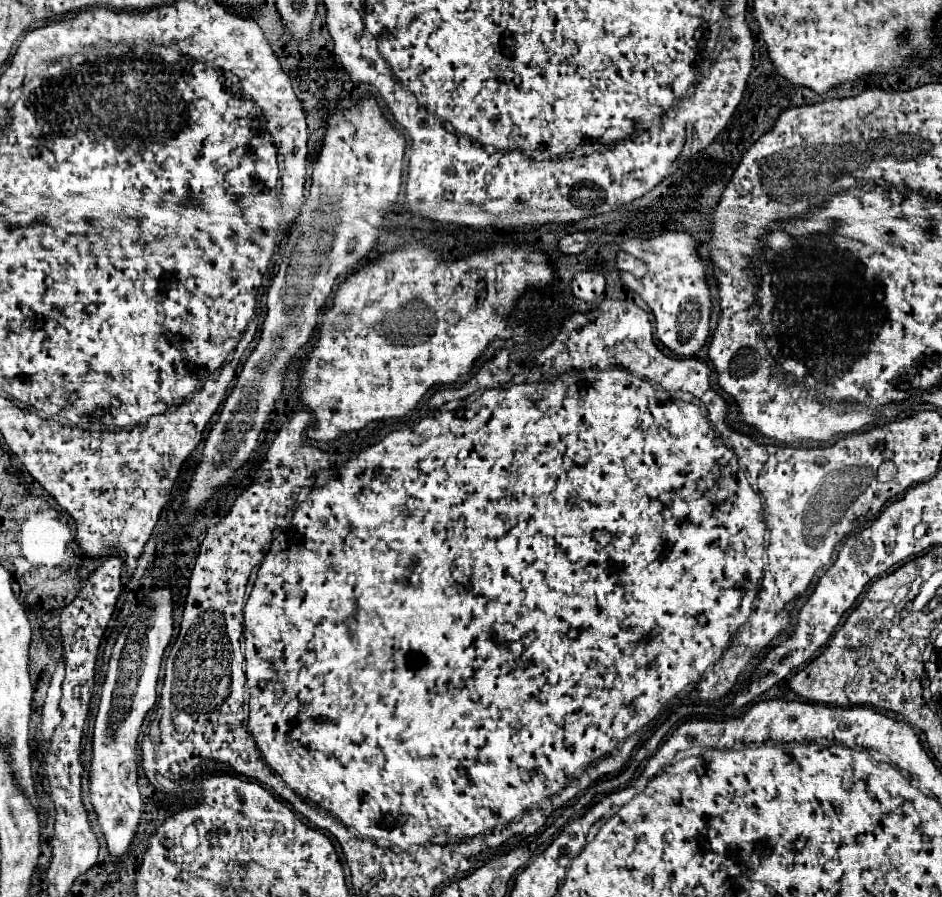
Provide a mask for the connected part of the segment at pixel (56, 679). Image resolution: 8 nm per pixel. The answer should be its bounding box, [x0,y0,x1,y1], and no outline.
[42,661,64,741]

